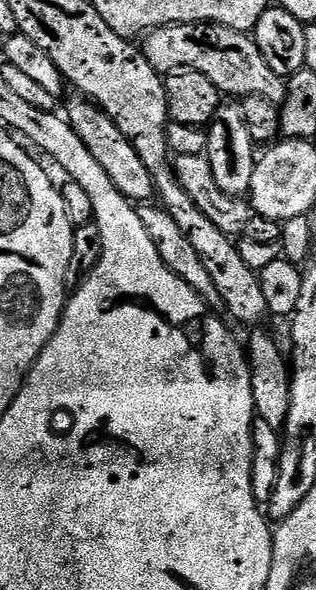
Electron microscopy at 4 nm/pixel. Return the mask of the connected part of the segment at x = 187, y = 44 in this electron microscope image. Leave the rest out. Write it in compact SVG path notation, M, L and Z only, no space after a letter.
M209 22L156 28L141 39L140 54L151 70L157 70L163 76L194 70L204 75L219 95L231 94L234 100L263 98L278 104L288 89L287 83L268 68L249 33L212 26Z

